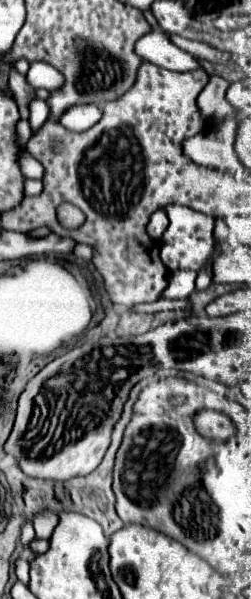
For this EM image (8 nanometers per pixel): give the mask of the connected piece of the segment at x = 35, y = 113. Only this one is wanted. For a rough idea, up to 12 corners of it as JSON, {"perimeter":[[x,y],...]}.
{"perimeter":[[34,99],[30,105],[32,134],[44,125],[48,107],[46,101]]}

